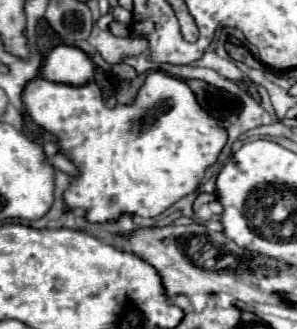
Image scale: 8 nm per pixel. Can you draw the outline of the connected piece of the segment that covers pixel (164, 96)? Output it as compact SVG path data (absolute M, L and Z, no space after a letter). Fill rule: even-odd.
M151 71L147 75L137 101L129 107L117 105L115 109L107 109L101 103L101 91L95 83L75 87L53 83L43 77L37 77L25 85L23 105L37 125L57 137L61 153L65 153L73 163L83 163L81 175L65 191L65 203L73 209L85 207L85 217L91 223L105 223L117 219L121 213L141 217L155 217L163 213L169 205L197 189L205 171L213 163L217 163L219 153L227 141L227 131L221 129L217 121L197 105L195 95L187 87L187 83L163 71ZM151 107L167 107L167 111L163 111L163 115L159 115L155 123L139 123L139 119L143 119L143 115L147 115Z

